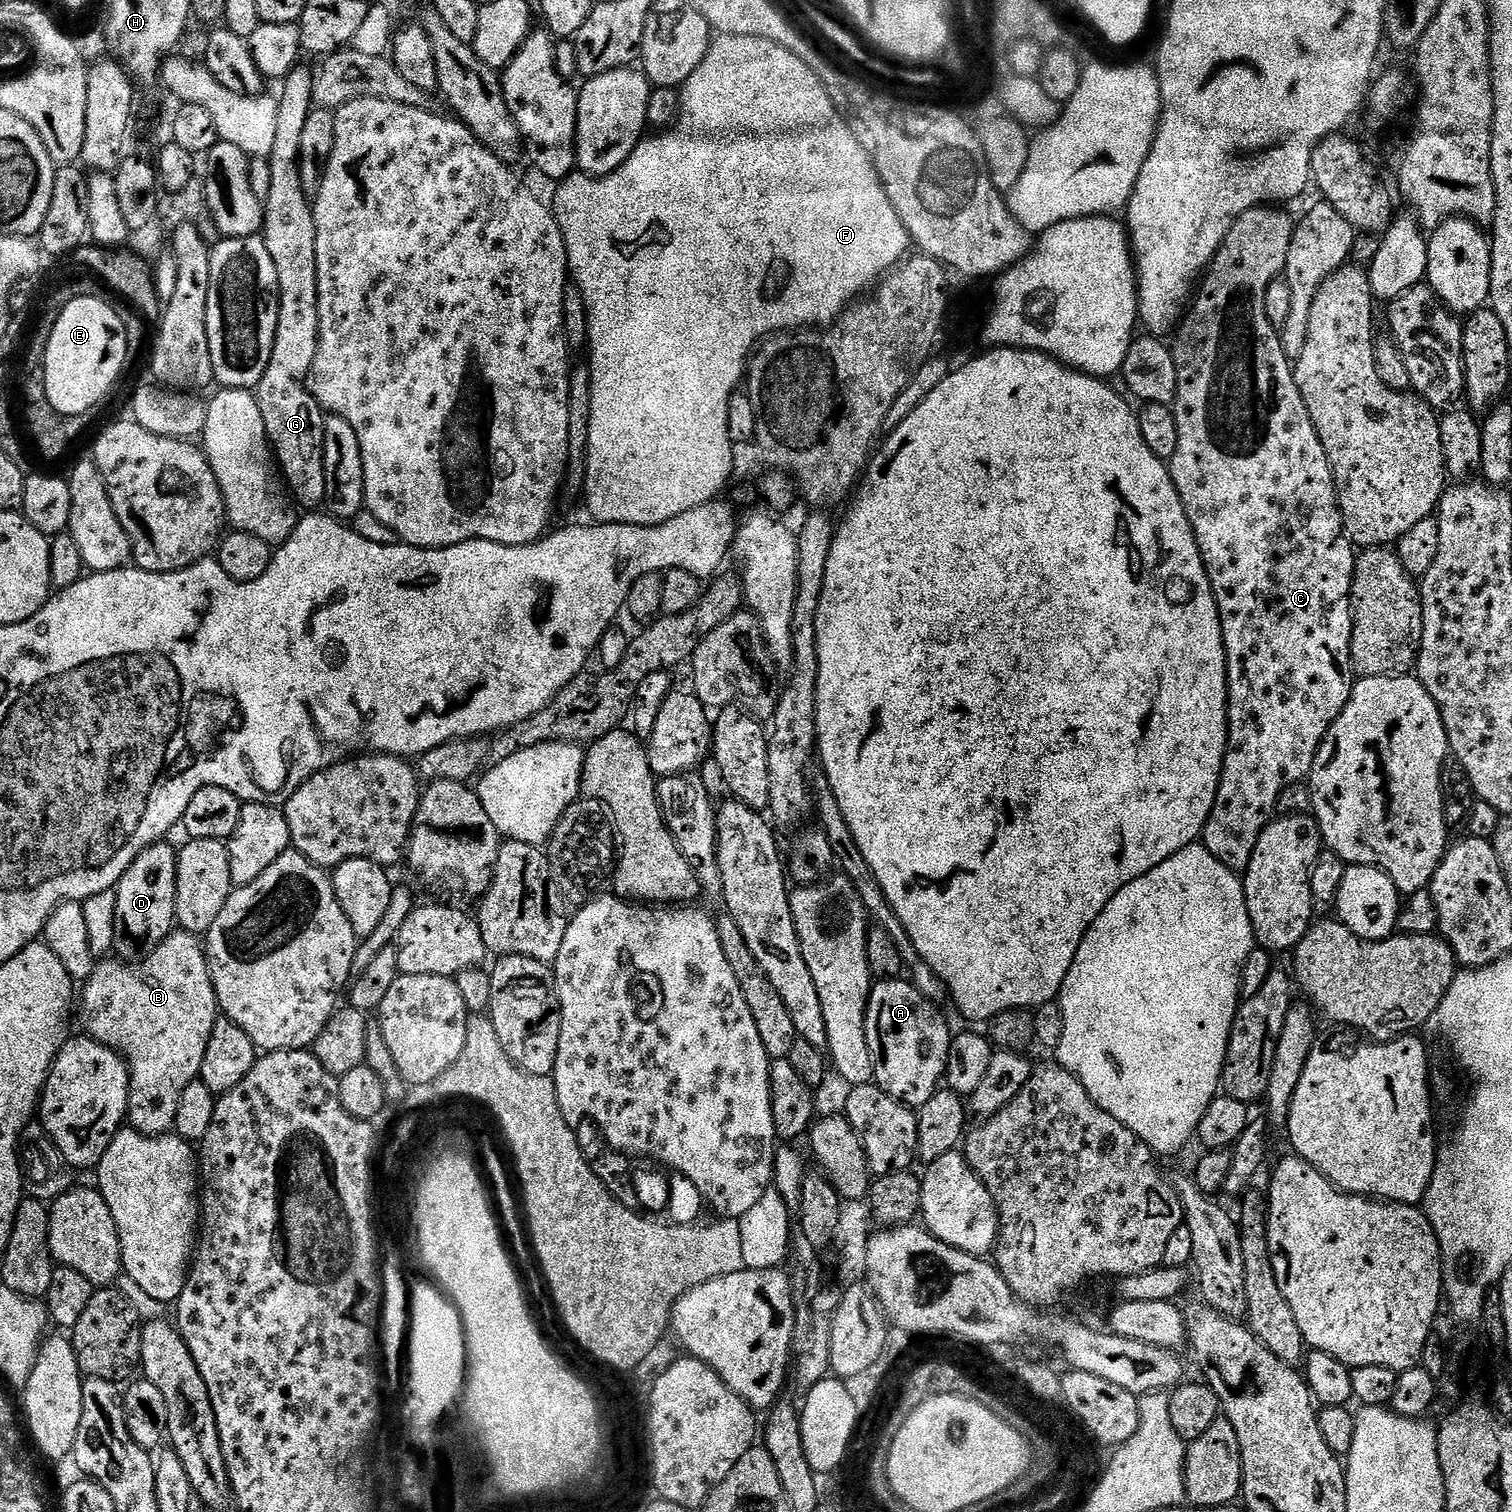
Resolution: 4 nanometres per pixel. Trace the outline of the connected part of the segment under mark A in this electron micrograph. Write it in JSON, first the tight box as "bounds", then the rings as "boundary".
{"bounds":[864,978,953,1106],"boundary":[[[880,978],[871,985],[864,1001],[866,1050],[870,1050],[872,1080],[888,1096],[909,1106],[919,1106],[938,1090],[945,1075],[949,1044],[953,1033],[940,1017],[933,1001],[923,996],[915,984],[896,978]]]}

